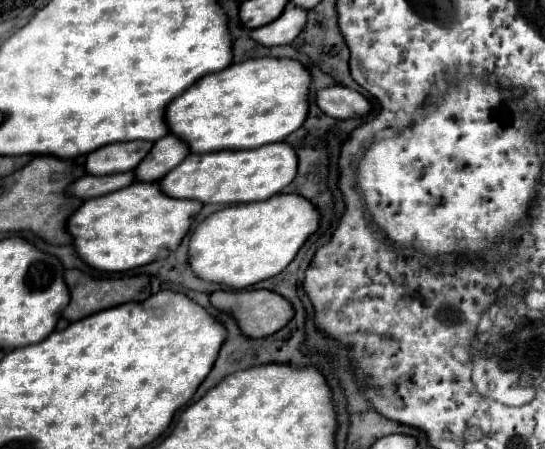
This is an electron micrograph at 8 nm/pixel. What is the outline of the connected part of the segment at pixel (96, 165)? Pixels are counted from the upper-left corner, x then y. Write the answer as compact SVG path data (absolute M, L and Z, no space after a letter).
M127 141L127 143L111 143L99 147L97 151L87 155L87 173L91 175L111 175L117 171L135 169L143 157L151 151L151 141Z

